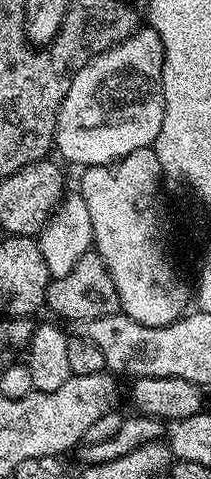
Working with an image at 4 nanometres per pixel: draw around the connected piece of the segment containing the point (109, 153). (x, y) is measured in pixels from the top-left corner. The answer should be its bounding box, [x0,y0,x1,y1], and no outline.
[54,25,164,168]

